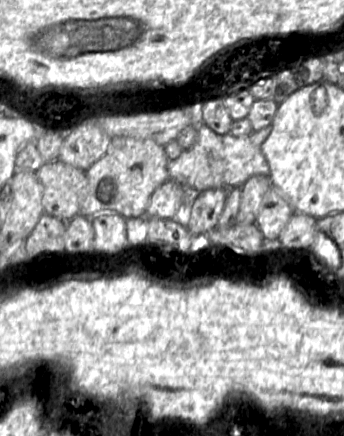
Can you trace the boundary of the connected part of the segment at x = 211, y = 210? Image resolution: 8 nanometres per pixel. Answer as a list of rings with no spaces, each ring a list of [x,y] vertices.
[[[211,188],[201,192],[190,209],[183,209],[178,217],[172,219],[179,220],[192,236],[203,235],[217,226],[218,219],[225,205],[228,190],[227,188]]]

